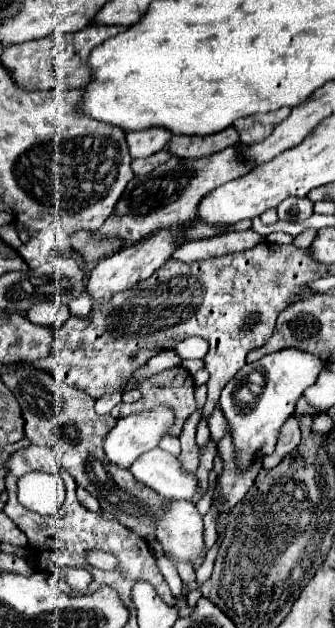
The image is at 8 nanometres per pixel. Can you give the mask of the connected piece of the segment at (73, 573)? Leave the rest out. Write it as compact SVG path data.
M60 569L60 571L66 575L66 579L74 591L86 591L88 589L90 573L86 569Z

